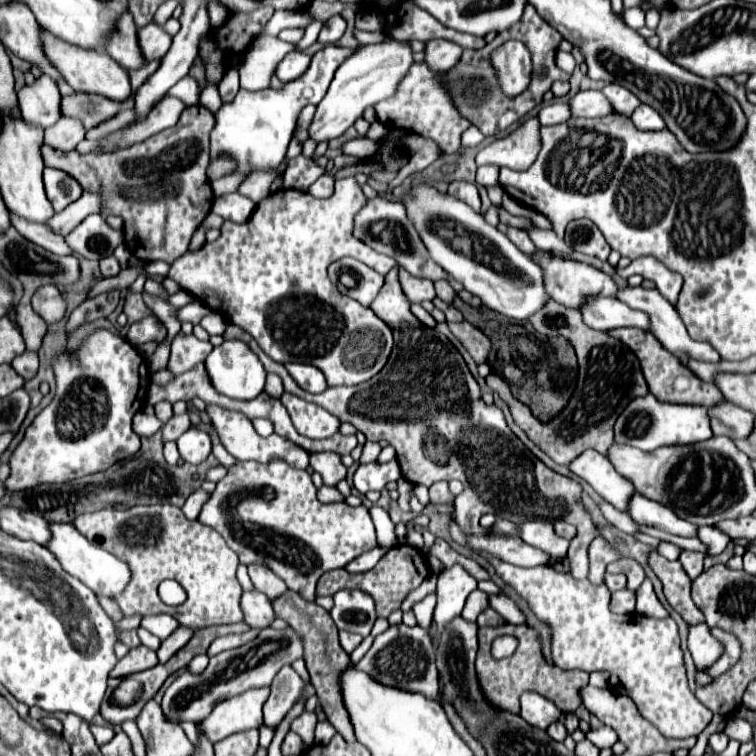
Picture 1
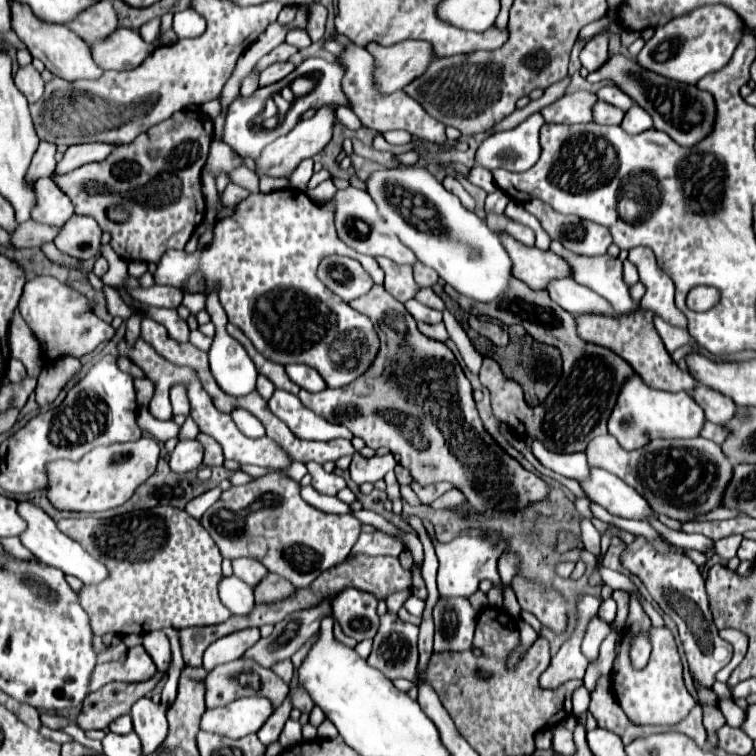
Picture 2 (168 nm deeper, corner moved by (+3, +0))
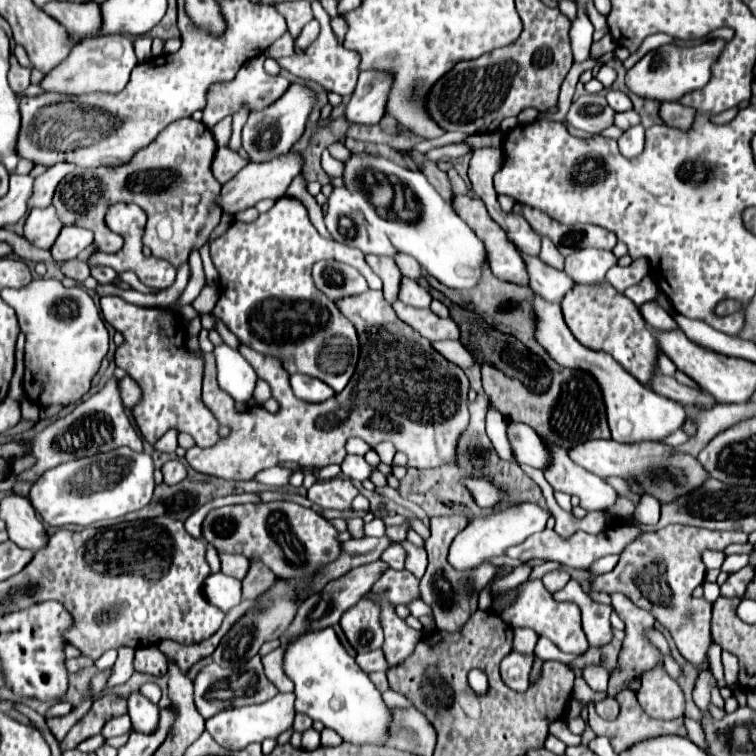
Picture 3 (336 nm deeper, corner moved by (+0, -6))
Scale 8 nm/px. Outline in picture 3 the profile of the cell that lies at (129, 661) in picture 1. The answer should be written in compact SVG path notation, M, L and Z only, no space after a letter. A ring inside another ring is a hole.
M146 646L138 648L134 656L134 670L152 674L152 676L164 676L166 674L166 656L156 648L156 646Z

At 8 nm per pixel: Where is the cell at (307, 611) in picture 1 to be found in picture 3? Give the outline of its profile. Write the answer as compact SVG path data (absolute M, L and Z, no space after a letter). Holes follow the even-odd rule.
M250 560L248 578L242 580L242 594L246 600L258 600L264 592L268 592L276 584L276 576L262 562Z

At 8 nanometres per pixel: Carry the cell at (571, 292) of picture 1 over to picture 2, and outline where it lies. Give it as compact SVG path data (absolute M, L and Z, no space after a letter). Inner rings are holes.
M497 234L497 236L501 244L505 244L505 250L513 260L513 276L523 280L529 288L533 290L547 288L549 280L571 276L569 264L551 250L543 252L535 246L533 248L523 246L521 242L513 240L509 234Z

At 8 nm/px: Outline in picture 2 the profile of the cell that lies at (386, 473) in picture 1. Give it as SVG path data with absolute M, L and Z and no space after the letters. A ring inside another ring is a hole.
M359 452L353 454L353 462L349 466L351 480L357 484L363 482L377 482L381 480L389 470L395 468L395 458L388 453L385 456L373 456L373 458L363 458Z

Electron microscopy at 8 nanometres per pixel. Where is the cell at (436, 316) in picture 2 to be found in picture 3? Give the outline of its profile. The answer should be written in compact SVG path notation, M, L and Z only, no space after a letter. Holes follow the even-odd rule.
M400 300L394 302L392 306L394 306L400 320L410 324L416 332L420 332L430 342L444 340L444 338L458 338L458 326L456 326L454 320L438 318L428 308L412 308L412 306L408 306Z

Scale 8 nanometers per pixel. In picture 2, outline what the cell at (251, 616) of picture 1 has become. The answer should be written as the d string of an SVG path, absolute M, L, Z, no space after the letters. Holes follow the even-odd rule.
M223 576L219 584L219 598L233 614L249 614L253 610L253 588L237 576Z

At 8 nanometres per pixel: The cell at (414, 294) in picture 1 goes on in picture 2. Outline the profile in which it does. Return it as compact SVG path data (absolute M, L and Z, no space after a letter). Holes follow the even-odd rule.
M375 258L381 266L381 270L385 272L385 290L399 302L407 302L409 298L415 296L417 292L417 284L413 280L413 272L411 266L407 264L397 264L389 258Z

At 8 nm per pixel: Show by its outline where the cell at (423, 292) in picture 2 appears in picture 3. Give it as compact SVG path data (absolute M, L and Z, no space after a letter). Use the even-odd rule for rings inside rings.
M404 278L404 286L400 290L400 300L408 306L414 306L414 308L430 308L432 296L416 280Z

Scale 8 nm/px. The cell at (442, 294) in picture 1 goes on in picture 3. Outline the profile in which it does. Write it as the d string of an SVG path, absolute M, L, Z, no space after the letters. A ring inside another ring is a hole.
M398 252L396 264L400 264L400 272L402 272L406 278L412 278L412 280L422 278L422 268L420 268L420 264L418 264L412 256Z

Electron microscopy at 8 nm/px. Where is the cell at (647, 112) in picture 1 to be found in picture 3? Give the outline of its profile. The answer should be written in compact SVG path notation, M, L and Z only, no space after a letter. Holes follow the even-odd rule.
M636 124L636 126L628 128L618 138L618 146L620 146L620 152L626 158L634 158L636 154L640 154L642 148L644 148L644 126L642 124Z

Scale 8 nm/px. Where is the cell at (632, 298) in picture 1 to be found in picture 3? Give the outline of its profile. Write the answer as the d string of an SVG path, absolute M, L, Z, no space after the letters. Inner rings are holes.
M588 248L588 250L578 250L576 254L566 256L566 264L564 264L564 272L580 284L586 286L598 286L604 280L606 272L616 266L618 258L608 252L608 250L596 250L596 248Z

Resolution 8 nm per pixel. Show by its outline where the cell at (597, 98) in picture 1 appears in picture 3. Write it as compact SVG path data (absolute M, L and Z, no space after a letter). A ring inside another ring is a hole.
M634 110L620 112L614 116L614 126L618 126L620 130L628 130L630 126L636 126L636 124L640 124L640 116Z

